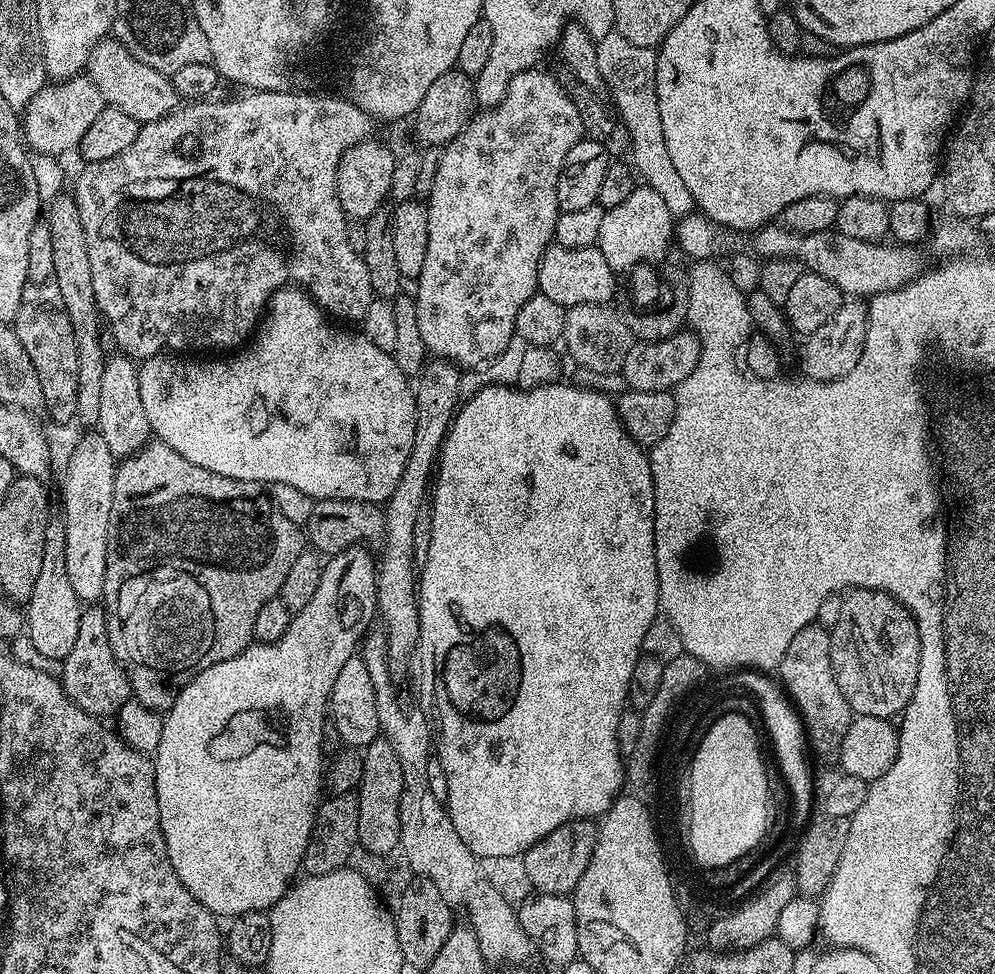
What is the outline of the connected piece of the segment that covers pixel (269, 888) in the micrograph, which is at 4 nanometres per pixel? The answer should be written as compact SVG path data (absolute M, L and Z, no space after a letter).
M355 544L353 548L342 550L336 556L327 557L322 578L318 582L318 590L314 590L314 598L302 606L300 612L293 615L290 626L282 638L273 644L253 642L242 654L234 658L226 658L226 662L218 662L206 670L199 672L190 683L175 693L172 707L167 709L162 726L162 742L158 742L158 750L154 754L156 765L156 793L158 794L158 814L160 829L166 842L166 854L170 858L170 866L174 866L174 874L194 894L206 911L217 918L231 918L247 912L268 912L288 893L290 881L301 871L306 842L310 842L310 830L314 826L317 807L322 799L322 777L326 772L326 757L322 752L322 730L329 715L328 699L334 686L334 678L338 678L338 670L351 656L357 655L358 645L369 631L368 623L378 616L376 607L376 570L375 559L364 556L365 545Z

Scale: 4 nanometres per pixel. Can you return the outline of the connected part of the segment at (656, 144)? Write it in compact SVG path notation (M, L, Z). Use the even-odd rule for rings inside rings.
M608 32L606 37L597 41L597 62L598 70L608 90L612 90L616 106L622 116L621 123L626 123L626 128L630 132L632 138L632 157L630 162L635 168L637 175L645 182L647 187L661 195L665 200L666 206L669 207L673 219L681 220L686 215L691 215L695 211L693 195L686 187L686 182L682 182L678 170L674 167L674 160L670 156L670 152L666 150L666 138L662 129L662 116L658 109L658 94L656 80L656 53L655 49L636 46L632 42L622 37L620 32Z

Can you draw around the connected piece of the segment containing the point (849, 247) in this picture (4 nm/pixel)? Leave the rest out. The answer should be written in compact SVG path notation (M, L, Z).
M835 230L806 234L795 237L795 255L802 261L805 269L814 274L822 274L826 282L834 282L841 294L848 298L871 298L898 290L904 284L917 280L926 271L922 257L912 246L905 247L899 242L862 242L862 238L850 238Z

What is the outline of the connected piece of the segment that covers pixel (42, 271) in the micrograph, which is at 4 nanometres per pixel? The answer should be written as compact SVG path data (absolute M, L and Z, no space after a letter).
M41 218L36 221L34 230L30 230L30 263L26 266L26 286L22 290L22 306L18 306L14 327L18 342L22 342L26 354L30 354L30 362L34 362L34 371L42 385L46 416L56 424L68 424L76 420L78 406L78 350L74 346L74 330L70 330L70 318L61 308L61 302L62 294L58 294L58 282L54 278L54 249L50 244L50 226L47 219Z

